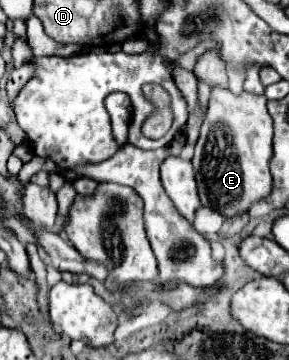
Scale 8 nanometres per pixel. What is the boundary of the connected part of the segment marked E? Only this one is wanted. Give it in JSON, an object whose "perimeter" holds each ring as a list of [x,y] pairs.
{"perimeter":[[[213,88],[207,118],[201,126],[193,156],[201,204],[223,214],[225,218],[235,218],[249,212],[255,202],[267,200],[273,188],[273,176],[269,172],[273,156],[271,138],[273,128],[265,96],[249,92],[235,96],[229,90]]]}

